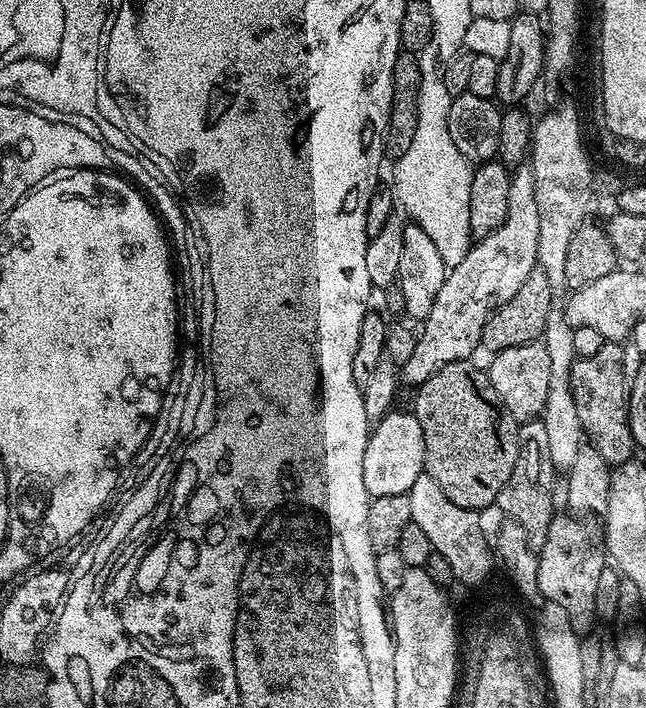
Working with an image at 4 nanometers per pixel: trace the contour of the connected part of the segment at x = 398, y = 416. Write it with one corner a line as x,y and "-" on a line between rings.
393,410
385,414
381,420
375,421
368,434
366,454
362,457
362,478
366,481
369,497
375,498
386,494
407,496
414,482
418,482
418,478
425,475
425,450
426,442
422,438
422,426
415,411

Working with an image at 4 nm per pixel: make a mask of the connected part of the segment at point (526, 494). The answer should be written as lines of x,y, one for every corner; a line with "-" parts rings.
543,419
525,420
519,425
520,449
518,462
514,462
514,470
510,478
502,486
495,502
497,509
501,508
507,519
518,522
522,530
530,538
534,546
543,544
546,534
550,530
554,511
551,506
551,488
554,479
552,460
548,456
548,443

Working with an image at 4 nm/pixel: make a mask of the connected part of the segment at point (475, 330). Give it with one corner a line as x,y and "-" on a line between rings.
525,162
515,165
511,173
506,222
490,235
479,237
478,243
468,249
466,258
450,269
442,290
438,290
438,298
434,298
434,306
430,306
430,314
422,322
424,329
419,329
414,354
402,367
405,385
422,385
442,366
468,360
471,352
481,347
482,326
486,326
490,313
500,304
510,302
537,267
538,202
534,202
534,170
531,163

